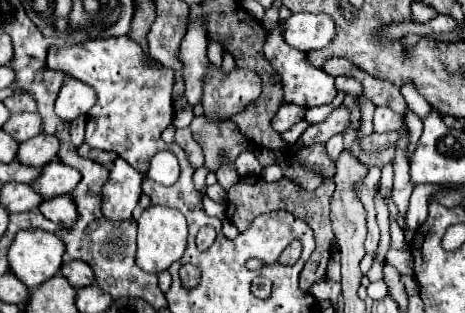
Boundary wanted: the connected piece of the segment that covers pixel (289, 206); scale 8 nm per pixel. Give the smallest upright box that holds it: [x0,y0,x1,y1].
[226,176,334,292]

